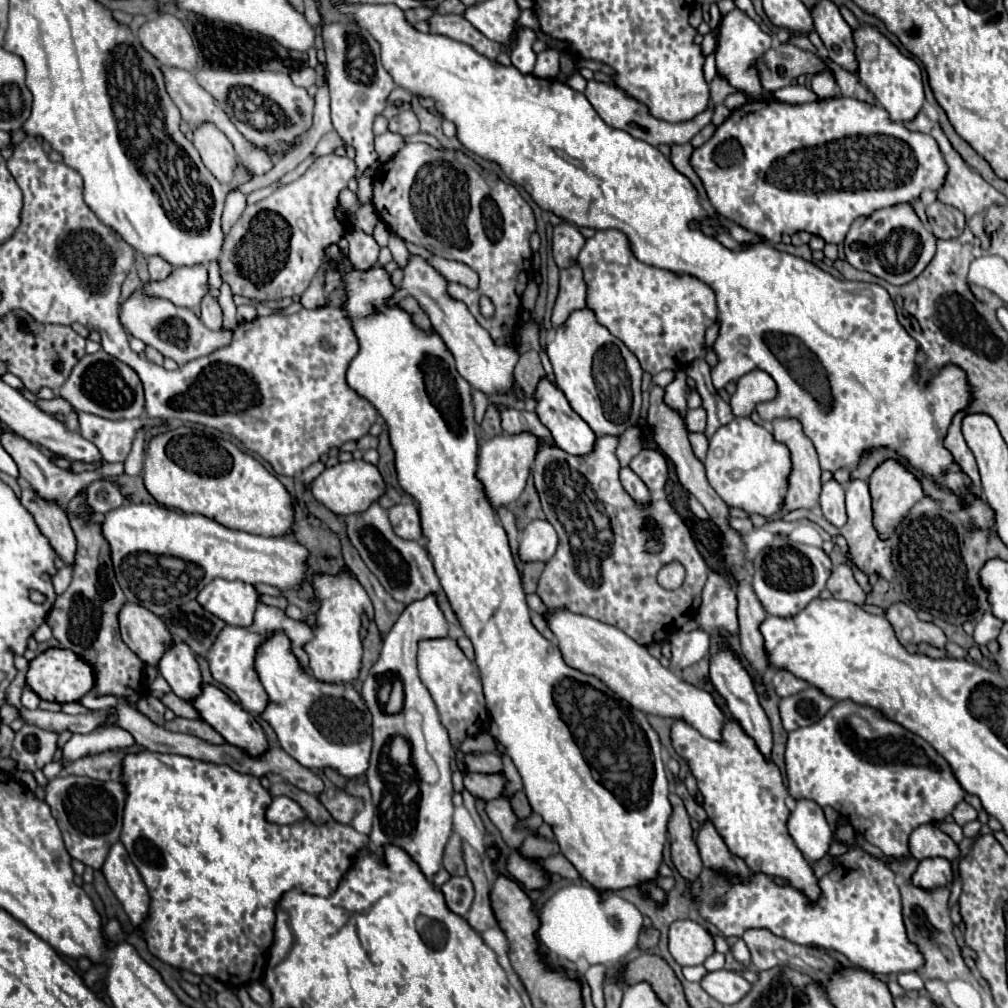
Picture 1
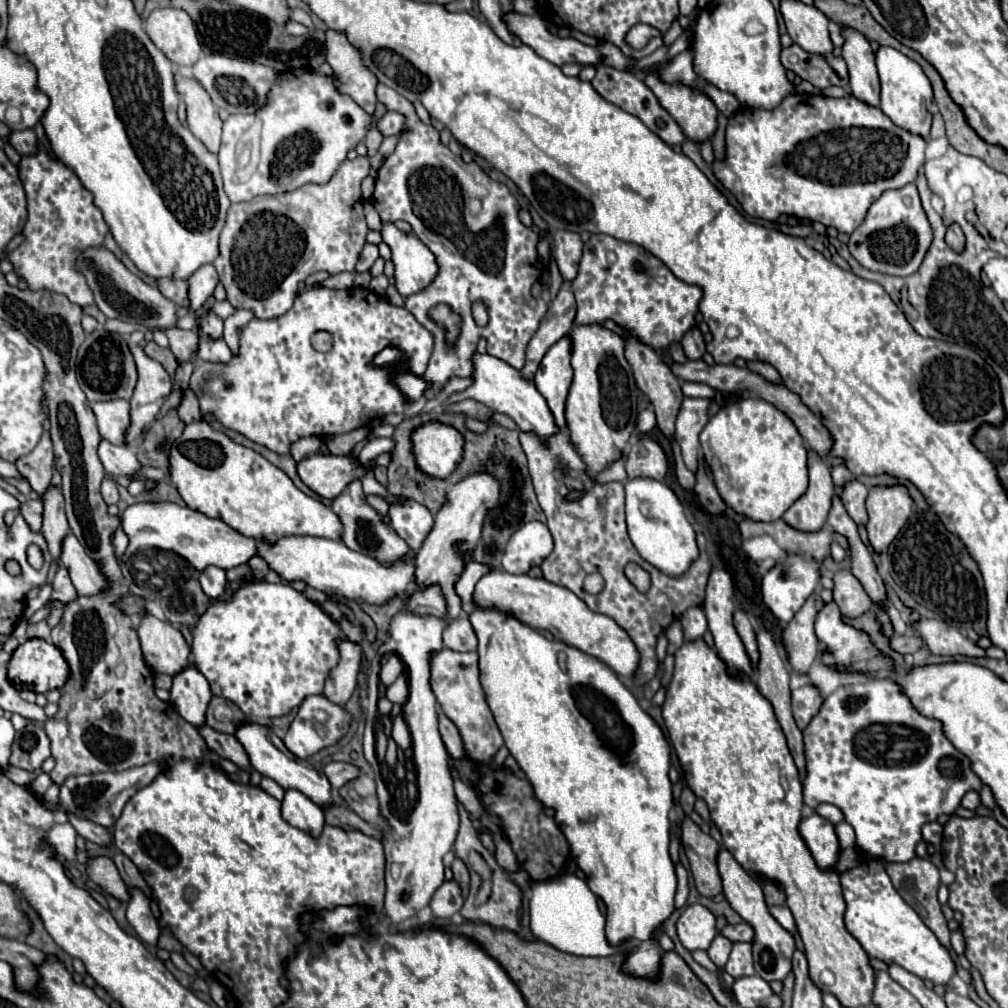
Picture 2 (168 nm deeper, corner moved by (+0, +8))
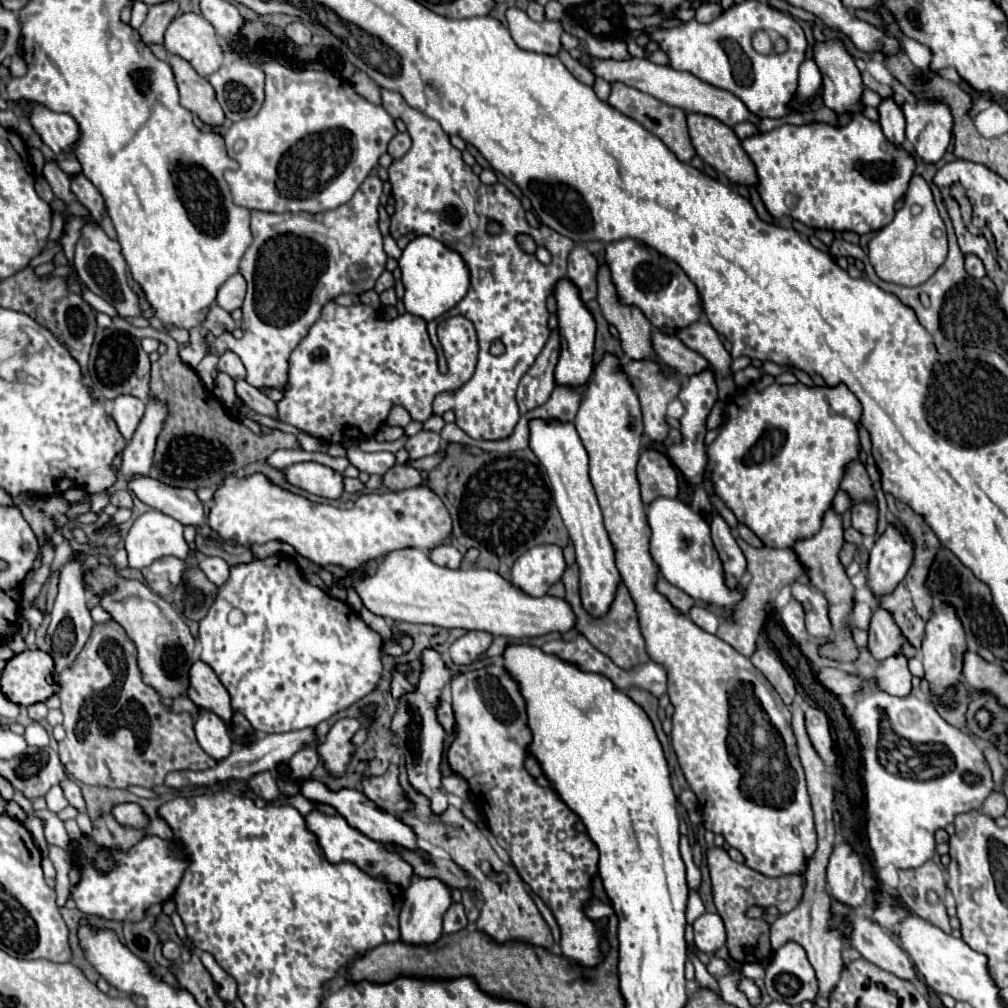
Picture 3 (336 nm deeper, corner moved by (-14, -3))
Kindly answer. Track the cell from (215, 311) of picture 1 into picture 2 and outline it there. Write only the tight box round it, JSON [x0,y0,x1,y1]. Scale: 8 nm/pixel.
[201,314,223,340]

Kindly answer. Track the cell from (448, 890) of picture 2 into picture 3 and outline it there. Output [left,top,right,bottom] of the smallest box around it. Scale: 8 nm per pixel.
[443,903,467,933]

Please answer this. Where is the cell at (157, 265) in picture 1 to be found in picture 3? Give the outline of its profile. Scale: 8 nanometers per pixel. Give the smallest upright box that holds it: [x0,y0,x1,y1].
[203,305,235,337]

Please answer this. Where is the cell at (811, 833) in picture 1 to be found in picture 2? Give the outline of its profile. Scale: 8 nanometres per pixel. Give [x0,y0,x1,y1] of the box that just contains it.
[799,814,839,870]

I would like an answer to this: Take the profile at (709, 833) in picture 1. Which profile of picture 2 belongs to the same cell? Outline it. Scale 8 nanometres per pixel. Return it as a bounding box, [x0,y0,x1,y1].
[717,848,795,982]

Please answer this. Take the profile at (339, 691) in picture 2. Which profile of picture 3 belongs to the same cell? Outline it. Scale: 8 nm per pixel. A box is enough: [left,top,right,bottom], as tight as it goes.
[317,719,361,777]

